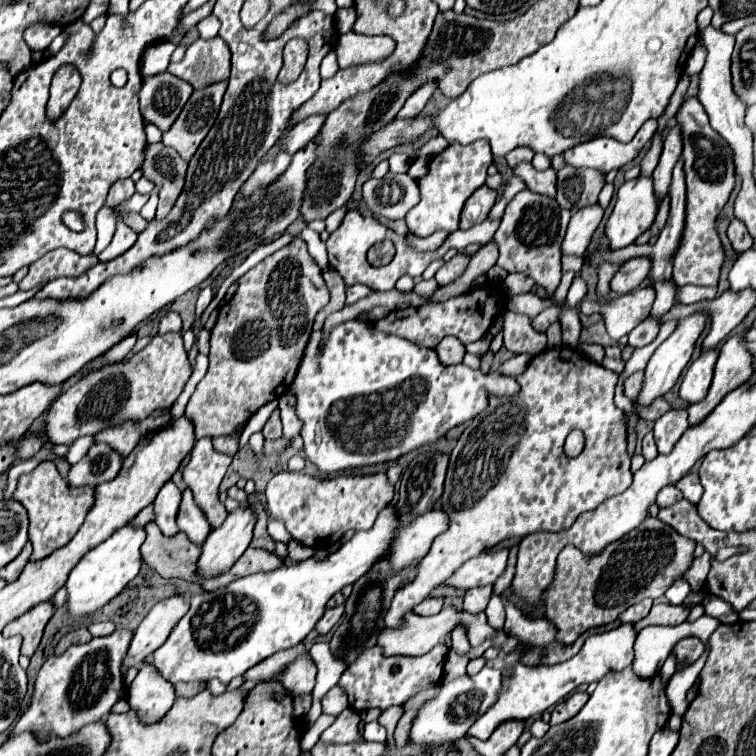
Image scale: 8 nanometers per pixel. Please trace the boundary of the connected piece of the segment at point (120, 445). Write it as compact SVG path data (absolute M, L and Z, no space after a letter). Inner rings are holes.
M156 410L140 422L128 420L128 422L122 422L118 426L112 426L112 428L106 428L106 430L94 434L94 442L106 442L118 454L128 456L142 436L148 436L150 432L164 428L168 424L168 420L170 420L170 410L166 410L166 412Z

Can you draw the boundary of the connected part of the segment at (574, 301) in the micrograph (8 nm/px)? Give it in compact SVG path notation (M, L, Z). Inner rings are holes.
M576 276L576 278L574 278L574 282L572 282L572 286L570 286L568 298L566 298L568 306L570 306L570 308L572 308L572 306L578 306L578 302L582 302L582 298L584 298L584 292L586 292L584 280L582 280L580 276Z

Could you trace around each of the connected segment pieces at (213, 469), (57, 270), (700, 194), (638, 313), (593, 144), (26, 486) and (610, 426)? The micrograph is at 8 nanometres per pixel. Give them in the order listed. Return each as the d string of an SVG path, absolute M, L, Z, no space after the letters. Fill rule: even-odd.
M212 436L200 438L190 454L190 462L184 468L184 482L194 494L196 504L204 510L212 528L218 528L228 516L224 504L218 500L218 486L232 462L232 456L216 452Z
M56 248L48 254L44 254L40 260L36 260L30 266L30 272L26 278L20 282L20 290L34 288L36 284L50 280L50 278L60 278L60 276L80 276L86 272L86 268L94 266L98 262L96 256L78 256L76 252L70 252L66 248Z
M690 98L680 106L680 112L676 120L682 124L682 136L684 136L684 172L686 172L686 226L680 238L680 246L674 252L672 262L672 278L678 286L694 284L694 286L718 286L720 270L724 264L724 246L720 242L718 230L716 230L716 218L724 204L728 202L734 184L734 160L732 150L726 146L726 142L710 128L708 116L698 104L698 98Z
M636 288L626 296L618 296L614 300L606 300L606 302L592 302L592 300L584 300L580 304L580 312L582 314L600 314L608 336L612 340L620 340L622 336L626 336L634 326L638 326L652 310L656 292L654 288Z
M648 120L638 130L634 140L628 144L604 136L594 138L586 144L578 144L566 150L562 156L554 156L552 166L558 170L562 168L562 164L574 164L574 168L596 168L608 174L610 170L618 170L630 164L638 156L638 152L646 146L646 142L650 142L656 128L658 128L656 120Z
M48 460L48 462L42 462L30 474L22 474L18 478L14 500L20 502L28 510L28 518L30 518L28 538L34 546L30 560L42 560L50 556L54 550L62 548L66 540L70 540L74 532L78 532L78 528L82 526L86 518L86 512L90 510L90 504L94 504L94 488L92 486L80 486L80 488L68 486L58 474L54 462Z
M558 346L558 348L546 348L544 352L536 354L530 362L528 362L528 368L522 372L522 376L518 374L516 376L516 382L520 384L520 392L514 394L514 396L488 396L488 402L492 402L492 406L488 406L486 412L480 412L462 432L462 436L458 438L452 454L450 454L450 466L448 466L448 474L446 474L446 482L444 482L444 494L442 494L442 506L446 510L446 514L450 516L450 528L436 536L436 540L432 542L432 548L430 552L426 554L426 558L422 560L422 564L418 566L418 576L412 584L404 586L402 590L396 592L384 620L386 624L400 624L402 622L402 614L404 612L410 612L416 604L420 604L436 586L442 584L442 580L450 578L456 568L460 568L466 560L478 556L480 552L488 550L488 548L494 548L496 544L508 540L508 538L524 538L528 534L534 534L534 532L540 532L540 530L546 530L546 532L562 532L562 530L568 530L574 520L582 514L582 512L588 512L588 510L594 510L598 504L602 504L602 500L610 498L610 496L616 496L620 492L624 492L628 486L630 486L630 480L632 480L632 472L630 472L630 456L626 452L626 422L624 422L624 412L620 408L616 408L614 404L614 390L616 390L616 382L618 382L618 374L612 372L612 370L606 370L602 364L598 362L592 362L588 360L586 356L582 356L582 352L578 348L572 348L572 346ZM572 430L582 430L584 436L586 436L586 448L580 456L576 458L566 458L562 446L564 446L564 440L566 436L572 432Z

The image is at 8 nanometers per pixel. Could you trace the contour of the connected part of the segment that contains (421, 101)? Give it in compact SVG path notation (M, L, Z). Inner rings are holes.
M434 82L422 86L418 92L414 92L414 94L406 100L406 104L404 104L402 110L398 112L398 116L414 116L414 114L422 112L424 106L426 106L426 102L428 102L428 98L432 96L434 90L436 90L436 84L434 84Z

